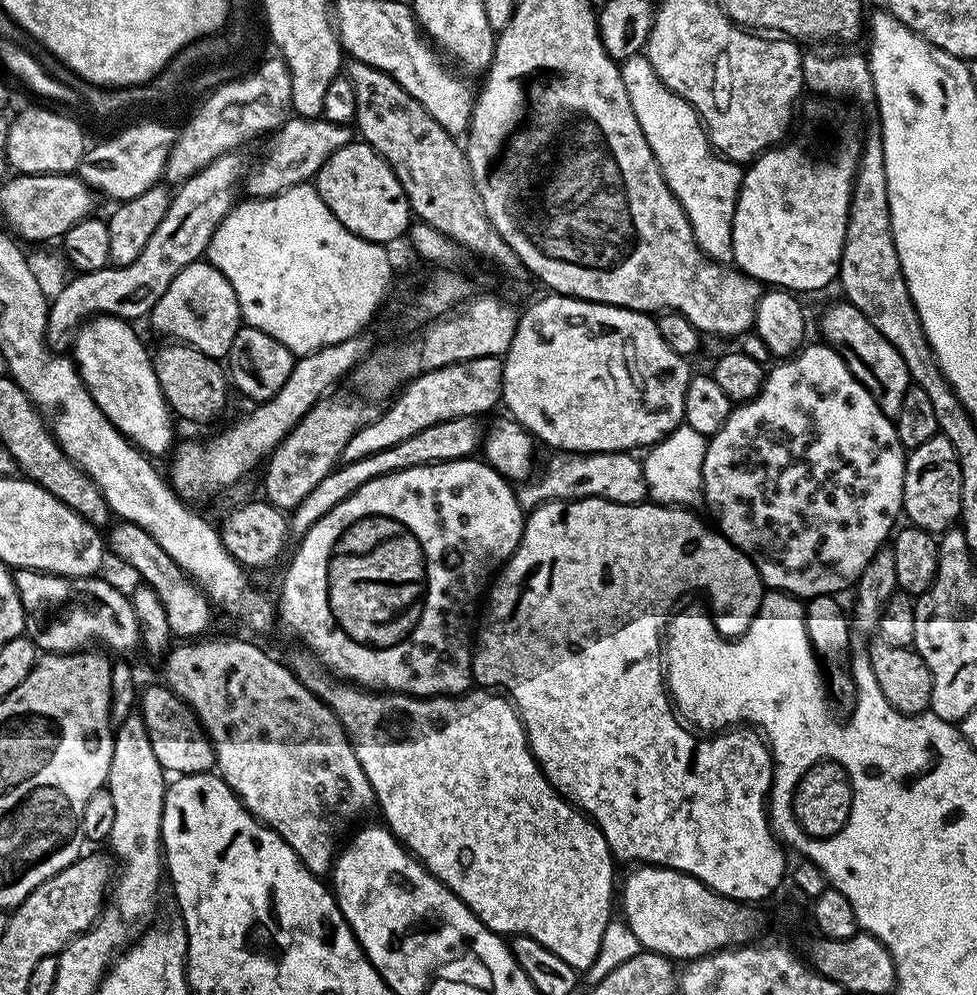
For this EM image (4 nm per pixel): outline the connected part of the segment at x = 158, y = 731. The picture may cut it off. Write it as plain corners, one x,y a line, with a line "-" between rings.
163,683
152,684
138,696
138,715
146,722
154,758
164,767
165,773
189,776
199,772
212,772
216,768
216,751
204,732
200,719
182,697

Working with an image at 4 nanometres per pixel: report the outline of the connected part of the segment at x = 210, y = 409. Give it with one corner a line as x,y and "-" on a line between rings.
164,342
160,349
155,349
152,356
152,365
156,371
156,377
160,383
160,389
164,400
177,417
184,420
212,420
228,404
228,392
230,393
230,380
226,375
226,368
215,356
207,356
202,350
193,348
192,345
183,342

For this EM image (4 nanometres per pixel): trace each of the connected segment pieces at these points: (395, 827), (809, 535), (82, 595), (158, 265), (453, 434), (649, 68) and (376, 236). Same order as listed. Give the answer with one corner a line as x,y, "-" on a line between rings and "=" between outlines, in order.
304,650
293,654
290,667
297,678
313,694
320,697
339,718
340,725
348,733
348,740
352,743
354,754
370,782
375,803
378,808
380,804
381,810
384,811
383,823
388,831
420,861
421,865
436,879
441,880
481,920
484,927
501,934
534,938
542,946
546,946
546,950
558,954
558,958
562,958
562,962
566,962
571,968
588,969
599,952
599,946
602,945
602,934
605,933
608,922
614,916
612,913
614,857
599,828
579,808
565,800
554,785
544,777
540,763
532,756
528,734
524,731
524,723
520,721
520,714
516,711
513,701
492,690
469,690
458,696
409,696
403,692
369,690
337,678
319,660
=
808,342
795,354
776,362
772,369
769,367
760,392
750,400
737,403
726,418
724,425
708,440
708,449
702,466
703,503
708,504
709,510
712,511
713,518
711,519
715,527
724,533
725,538
733,546
745,552
752,559
761,580
769,589
787,592
789,596
797,598
840,594
847,584
849,587
860,577
866,562
870,562
870,558
877,549
889,539
896,515
898,517
901,515
904,507
905,459
906,449
900,443
895,423
880,409
878,402
874,402
866,386
862,386
862,382
854,378
854,374
846,366
840,353
823,342
817,342
817,344
=
30,568
19,569
14,579
24,607
27,635
36,641
36,647
41,653
78,652
87,649
91,640
101,640
105,649
113,648
116,652
128,652
131,648
141,647
140,623
134,614
132,601
125,593
123,596
110,581
100,580
101,578
55,576
52,572
33,572
=
231,151
218,156
203,169
191,175
169,199
168,210
150,236
141,254
130,264
105,266
96,271
77,273
49,305
47,342
58,352
67,351
75,340
76,330
95,315
117,316
129,322
147,317
174,277
187,265
206,253
214,230
235,207
234,192
244,176
241,153
=
459,416
450,418
442,422
434,422
434,426
426,426
426,430
418,430
418,434
413,434
411,438
405,438
402,442
397,442
394,446
386,446
386,450
378,450
378,454
370,454
366,458
358,458
341,463
333,468
298,507
292,509
288,522
289,533
293,537
302,538
327,512
334,510
338,502
350,498
366,482
370,482
379,476
385,476
398,470
413,468
419,464
441,464
447,460
462,460
473,455
472,452
481,447
482,444
482,424
475,416
=
647,55
628,56
620,64
622,86
626,86
626,94
630,98
630,106
634,106
634,118
638,118
638,126
642,126
642,134
646,134
646,142
658,162
660,172
668,189
676,195
677,202
682,206
686,218
692,227
692,236
705,256
717,262
732,260
732,214
736,209
736,197
740,192
742,168
717,154
708,143
708,134
700,122
700,115
683,100
677,92
671,92
658,78
654,66
=
353,142
342,146
332,155
314,178
314,187
324,199
324,205
346,226
353,234
364,240
373,240
375,244
391,245
391,240
403,237
410,227
410,209
407,195
404,193
402,182
396,177
395,171
365,142

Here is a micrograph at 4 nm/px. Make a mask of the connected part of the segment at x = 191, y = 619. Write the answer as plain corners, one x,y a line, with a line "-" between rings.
129,520
115,521
106,534
106,548
124,563
128,564
134,571
138,572
147,587
155,590
159,601
166,610
166,620
175,637
190,640
201,637
207,630
211,620
213,605
197,583
194,583
187,573
178,566
170,554
162,549
150,534
146,533
136,523

